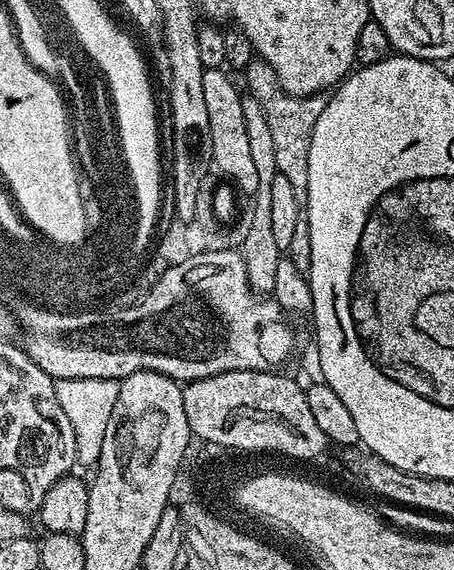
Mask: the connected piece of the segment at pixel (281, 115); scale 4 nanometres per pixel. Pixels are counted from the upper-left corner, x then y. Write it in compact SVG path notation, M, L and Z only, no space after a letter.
M253 57L252 63L242 72L242 78L248 81L251 97L262 104L266 112L266 121L270 124L270 132L274 139L274 164L276 172L286 176L294 187L294 196L301 208L308 205L308 177L310 176L310 140L314 132L314 124L318 124L318 116L322 116L322 108L326 108L328 98L323 93L310 96L294 96L282 88L278 80L278 72L270 68L270 64L262 57Z

